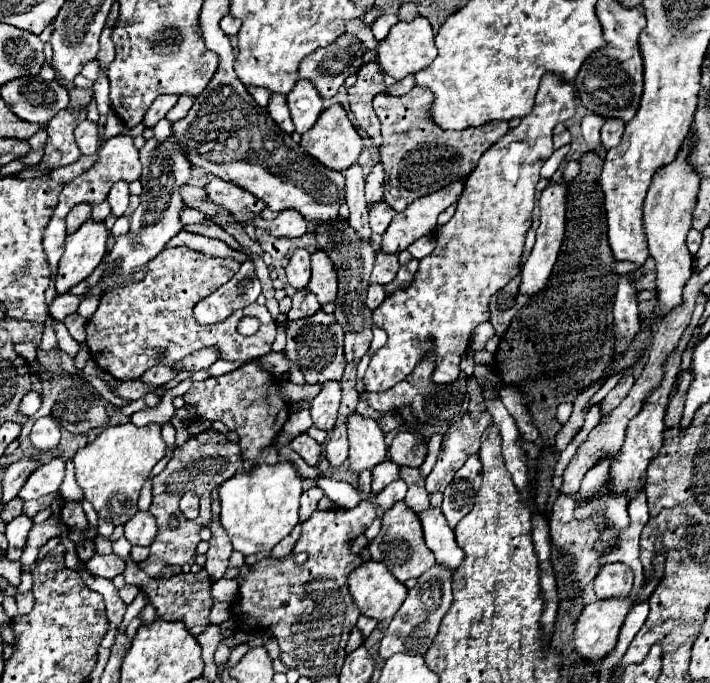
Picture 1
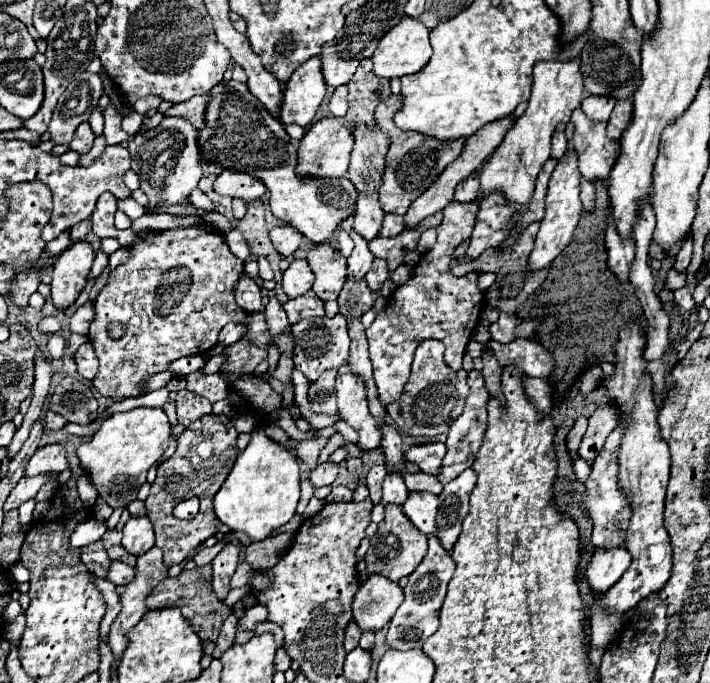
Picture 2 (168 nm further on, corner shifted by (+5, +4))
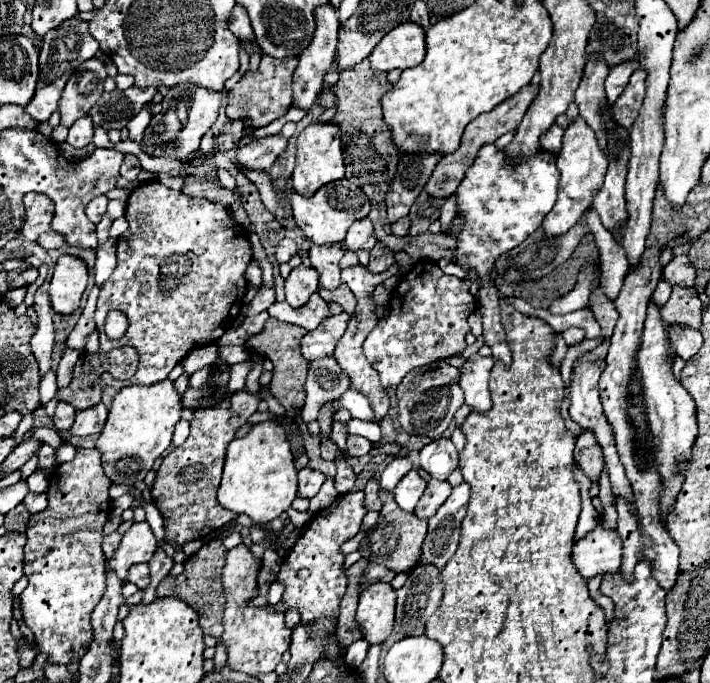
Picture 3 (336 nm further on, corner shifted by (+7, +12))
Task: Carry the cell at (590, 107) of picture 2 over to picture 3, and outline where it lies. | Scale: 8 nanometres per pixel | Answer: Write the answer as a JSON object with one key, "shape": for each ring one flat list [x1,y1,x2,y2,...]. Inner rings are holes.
{"shape":[[628,60,624,64,620,64,618,68,612,68,608,78,606,78,606,98,610,104,614,104,614,100,622,94,622,90,626,88,630,76,640,68,640,60]]}

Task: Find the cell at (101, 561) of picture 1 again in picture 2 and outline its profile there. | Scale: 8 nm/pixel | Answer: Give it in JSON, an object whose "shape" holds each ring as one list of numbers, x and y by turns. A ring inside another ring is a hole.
{"shape":[[110,562,110,568,106,572,106,578,112,582,112,584,128,584,132,578,134,578,134,568,124,564,124,562]]}

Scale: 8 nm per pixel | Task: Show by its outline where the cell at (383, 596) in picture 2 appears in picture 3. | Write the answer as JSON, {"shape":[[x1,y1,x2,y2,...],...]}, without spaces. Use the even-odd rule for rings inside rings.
{"shape":[[378,582,360,594,356,622,368,644,382,644,394,626,396,592,390,584]]}

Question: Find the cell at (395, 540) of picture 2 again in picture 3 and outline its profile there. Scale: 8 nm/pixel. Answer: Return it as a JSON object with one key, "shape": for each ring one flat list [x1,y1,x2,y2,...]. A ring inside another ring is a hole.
{"shape":[[380,490,380,498,384,502,384,508,380,512,382,518,376,524,376,528,366,536,368,546,364,548,364,542,362,542,362,546,358,550,368,562,384,564,396,572,408,572,420,558,420,548,422,548,422,542,424,542,424,536,428,530,428,520,422,520,422,518,414,516,412,512,404,512,402,508,398,508,392,492]]}

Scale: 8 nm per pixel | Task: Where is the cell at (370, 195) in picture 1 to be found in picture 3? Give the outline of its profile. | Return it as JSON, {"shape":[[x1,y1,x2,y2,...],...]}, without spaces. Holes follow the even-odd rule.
{"shape":[[370,220,352,224,352,228,348,230,348,236,344,240,344,246,352,252,356,252,356,250,370,252,374,248,374,244,376,244,376,236,374,236,374,228,372,228]]}

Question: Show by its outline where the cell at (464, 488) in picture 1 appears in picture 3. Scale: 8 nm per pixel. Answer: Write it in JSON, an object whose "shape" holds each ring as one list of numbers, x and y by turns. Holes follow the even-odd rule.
{"shape":[[460,484,452,488,450,498,438,508,438,512,430,518,428,536,422,544,420,564,434,564,438,570,446,566,446,562,454,556,458,548,458,536,460,536,460,524,466,516,468,508,468,496,470,488,468,484]]}

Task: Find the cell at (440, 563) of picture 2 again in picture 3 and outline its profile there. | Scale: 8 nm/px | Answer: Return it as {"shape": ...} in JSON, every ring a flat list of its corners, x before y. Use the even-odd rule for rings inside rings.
{"shape":[[432,564,418,566,396,592,396,626,404,628,408,636,424,634,424,624,436,612,440,600,442,582,438,568,432,568]]}

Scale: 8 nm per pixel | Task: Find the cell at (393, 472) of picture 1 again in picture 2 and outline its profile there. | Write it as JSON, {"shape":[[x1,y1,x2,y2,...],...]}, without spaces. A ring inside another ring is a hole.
{"shape":[[380,464,380,466,372,466,370,472,368,472,368,476,366,476,366,486,370,488,370,500,374,504,380,502,380,496,382,496,382,480,384,480,386,474,388,474,386,472,386,466]]}

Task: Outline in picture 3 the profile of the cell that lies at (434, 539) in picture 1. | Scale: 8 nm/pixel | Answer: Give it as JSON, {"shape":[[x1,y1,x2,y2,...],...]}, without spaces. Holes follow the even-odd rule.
{"shape":[[410,470,410,472,400,480,400,484,394,488,398,506,400,506,402,510,406,510,406,512,412,512,412,510,416,508,420,496,422,496,422,492,424,492,424,488,426,488,426,482,418,476,416,470]]}

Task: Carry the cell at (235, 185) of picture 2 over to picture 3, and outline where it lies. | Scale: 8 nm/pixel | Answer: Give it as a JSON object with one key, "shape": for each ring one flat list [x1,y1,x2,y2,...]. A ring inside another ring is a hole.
{"shape":[[266,136,238,148,238,160,244,168,250,170,270,170,274,160,286,150,288,138,284,136]]}

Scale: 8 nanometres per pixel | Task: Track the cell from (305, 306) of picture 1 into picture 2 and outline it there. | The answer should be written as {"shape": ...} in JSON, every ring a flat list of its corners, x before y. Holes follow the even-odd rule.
{"shape":[[308,290,306,294,292,298,284,304,284,310,288,314,290,324,298,322,300,318,310,318,310,316,324,316,324,302,318,300,318,296,314,296,312,290]]}

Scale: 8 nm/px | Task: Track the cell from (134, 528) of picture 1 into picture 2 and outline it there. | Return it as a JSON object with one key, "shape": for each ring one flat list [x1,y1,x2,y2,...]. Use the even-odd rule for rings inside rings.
{"shape":[[132,516,126,522,122,534,124,534,122,546,134,556,155,546,154,528,152,528,152,522,148,520,148,516]]}

